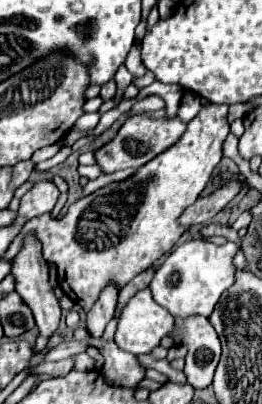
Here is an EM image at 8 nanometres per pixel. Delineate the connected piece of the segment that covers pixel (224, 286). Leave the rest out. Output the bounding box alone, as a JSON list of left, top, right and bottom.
[149,239,239,317]

